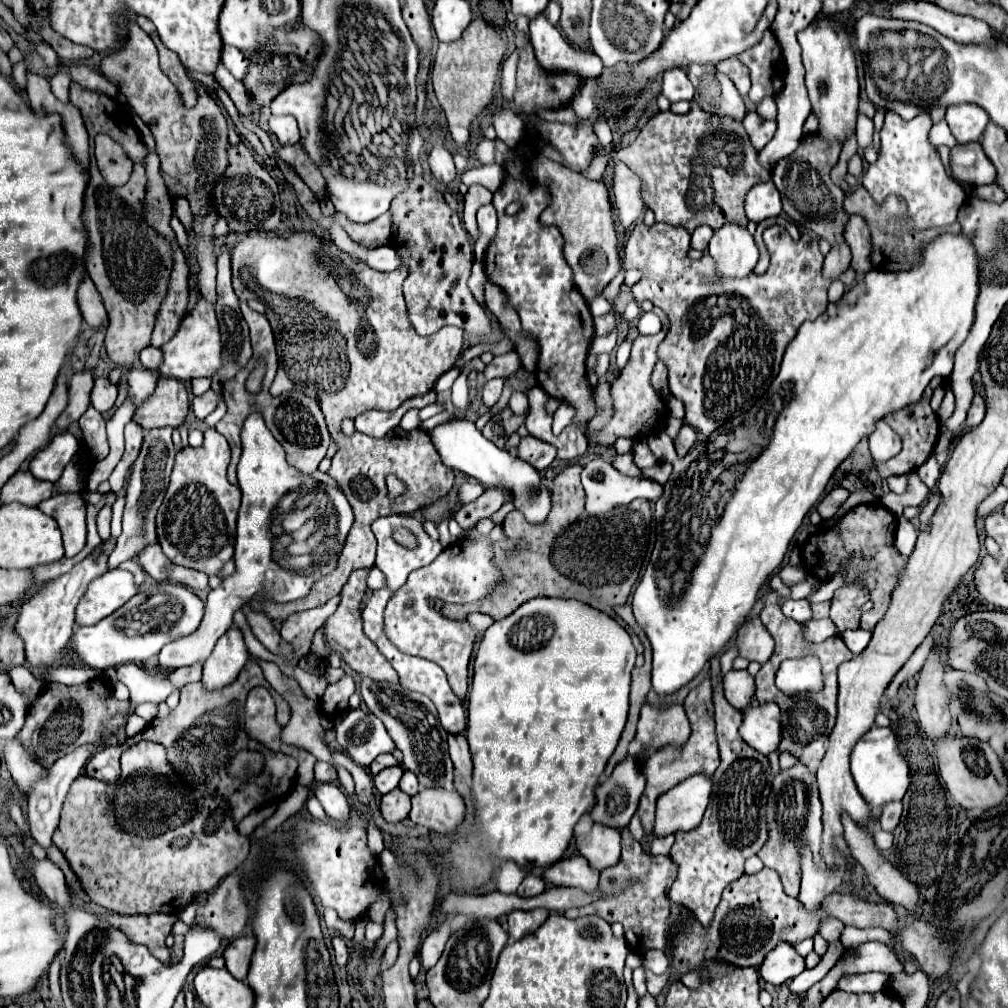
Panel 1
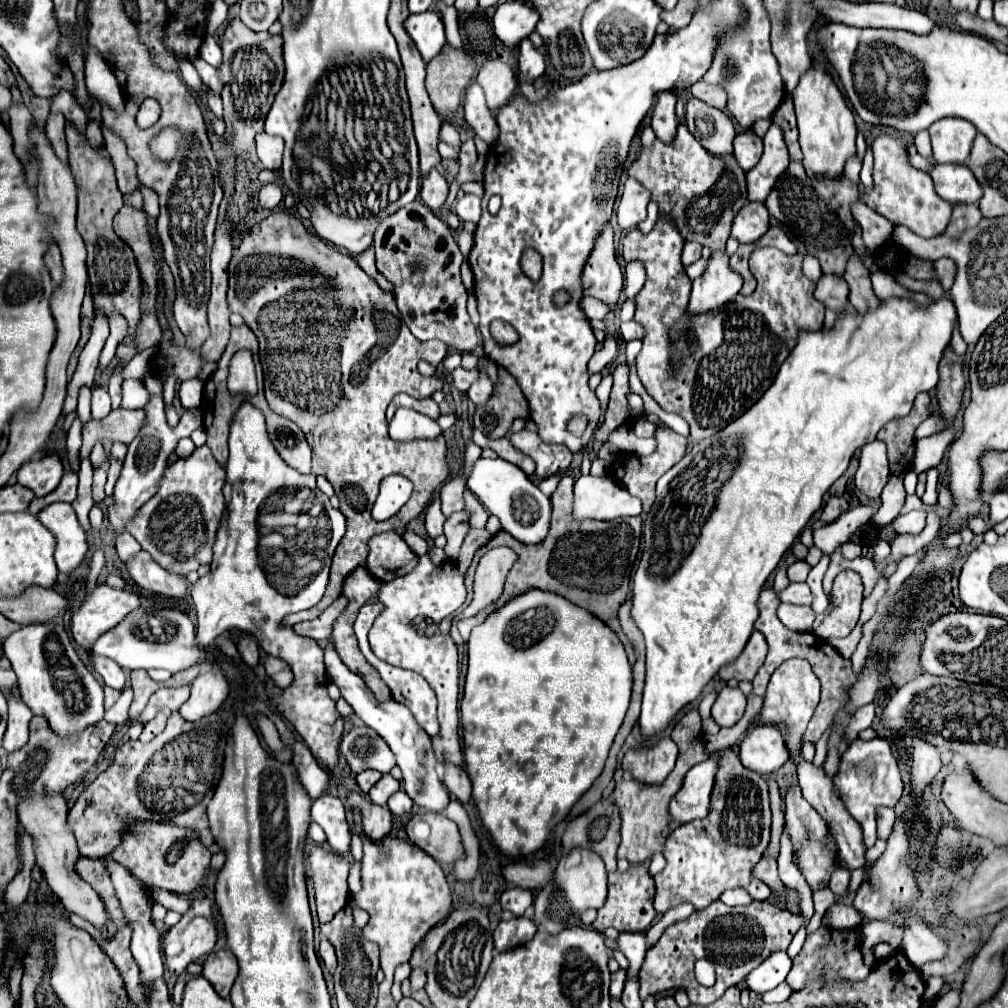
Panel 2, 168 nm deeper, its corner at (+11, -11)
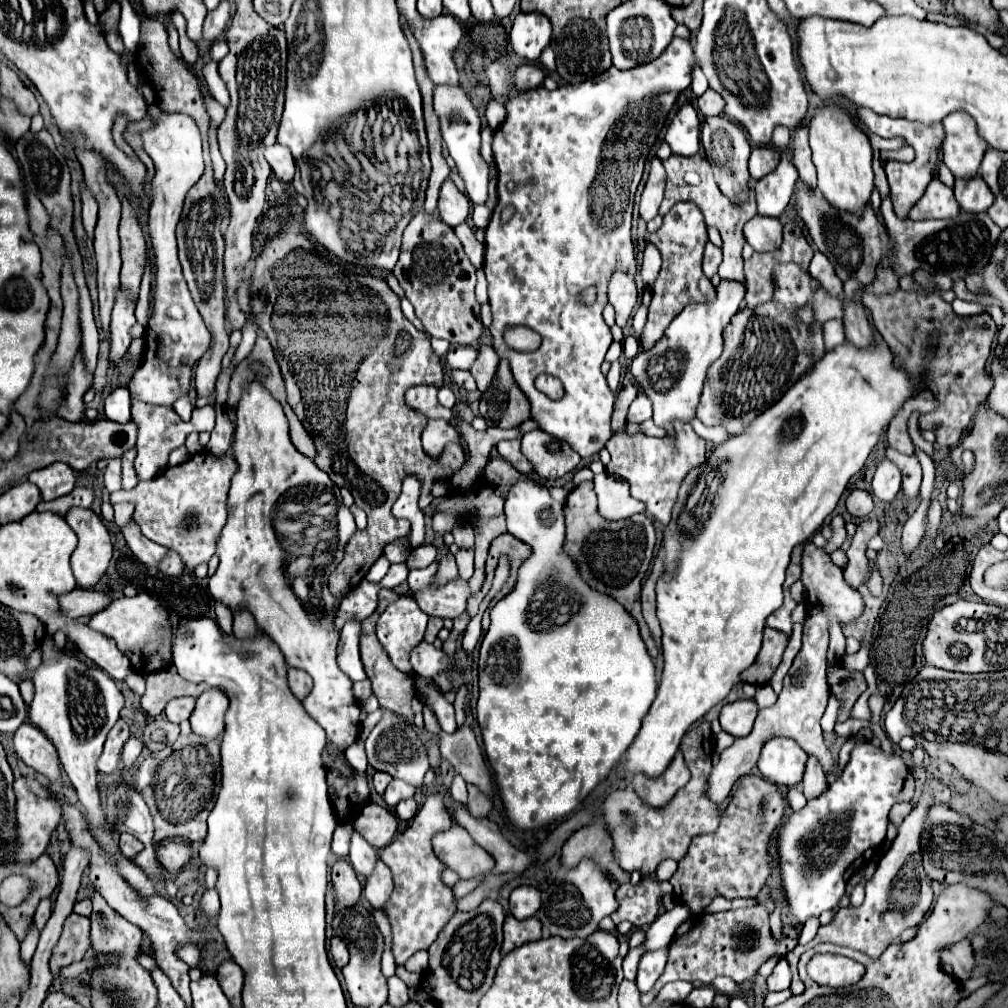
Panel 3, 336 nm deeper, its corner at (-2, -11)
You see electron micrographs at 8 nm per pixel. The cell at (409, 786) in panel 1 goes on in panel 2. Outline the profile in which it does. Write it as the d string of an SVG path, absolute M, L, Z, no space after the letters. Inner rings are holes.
M396 791L390 799L388 799L388 807L394 815L404 815L404 813L410 813L412 809L412 799L404 793L404 791Z

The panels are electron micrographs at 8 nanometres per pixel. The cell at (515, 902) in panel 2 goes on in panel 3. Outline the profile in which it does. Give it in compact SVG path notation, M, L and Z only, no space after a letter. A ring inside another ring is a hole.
M521 885L511 891L509 911L515 919L529 919L541 907L541 893L531 885Z

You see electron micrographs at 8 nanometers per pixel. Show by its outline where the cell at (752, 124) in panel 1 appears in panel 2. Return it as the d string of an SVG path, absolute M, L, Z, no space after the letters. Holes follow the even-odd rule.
M744 131L736 135L734 157L744 171L752 169L760 161L760 155L762 155L762 139L754 131Z

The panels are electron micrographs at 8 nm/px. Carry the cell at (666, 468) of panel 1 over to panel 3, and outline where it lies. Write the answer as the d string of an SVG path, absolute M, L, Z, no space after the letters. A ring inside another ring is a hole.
M675 423L675 439L671 437L649 437L643 433L629 435L627 431L617 431L609 443L607 451L611 453L611 463L607 471L625 479L631 485L631 495L645 503L645 513L655 521L667 525L671 519L671 509L677 499L679 483L685 475L705 463L705 439L701 439L689 423Z

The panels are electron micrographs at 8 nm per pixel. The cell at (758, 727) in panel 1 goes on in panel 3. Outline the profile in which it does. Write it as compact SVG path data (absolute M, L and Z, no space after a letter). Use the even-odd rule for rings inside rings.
M775 737L763 745L757 767L763 779L775 785L795 787L803 779L805 763L807 753L801 747L795 747L795 741Z

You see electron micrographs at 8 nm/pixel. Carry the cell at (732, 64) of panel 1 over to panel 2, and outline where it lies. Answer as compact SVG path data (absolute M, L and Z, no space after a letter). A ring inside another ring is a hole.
M698 81L690 87L690 93L698 99L702 99L704 103L716 107L716 109L724 109L726 107L726 91L722 91L722 87L706 83L706 81Z

